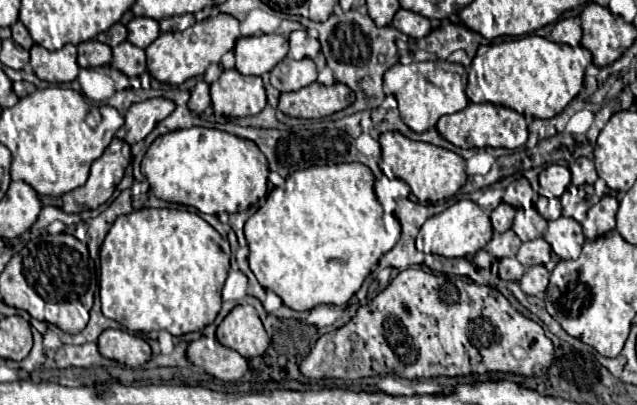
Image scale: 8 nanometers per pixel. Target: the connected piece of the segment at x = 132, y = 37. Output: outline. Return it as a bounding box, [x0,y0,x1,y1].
[127,17,159,49]

